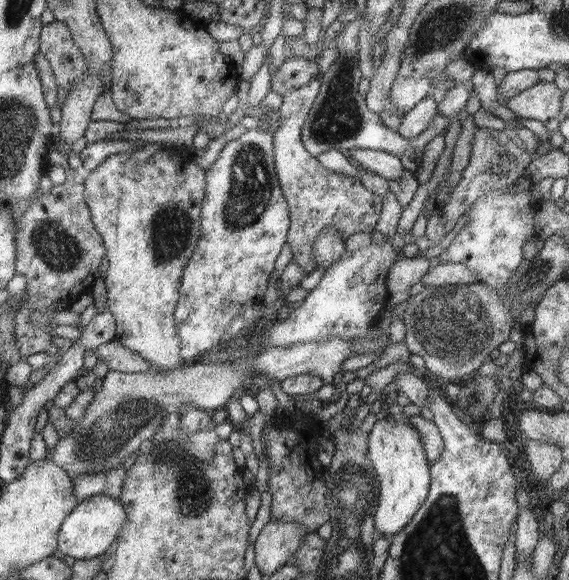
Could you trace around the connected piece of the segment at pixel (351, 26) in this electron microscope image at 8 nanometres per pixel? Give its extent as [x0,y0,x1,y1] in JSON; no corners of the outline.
[301,18,449,171]

